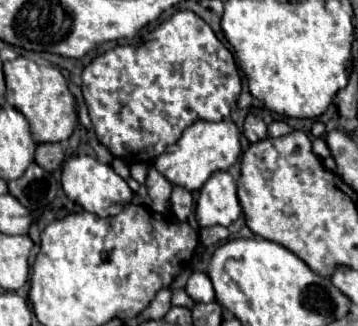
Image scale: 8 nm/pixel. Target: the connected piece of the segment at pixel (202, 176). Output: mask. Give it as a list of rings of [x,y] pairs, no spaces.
[[[195,121],[189,125],[181,139],[173,145],[169,145],[157,159],[155,167],[161,171],[173,185],[181,185],[187,191],[201,189],[205,181],[215,173],[229,169],[241,155],[241,143],[239,143],[239,129],[233,121]]]

